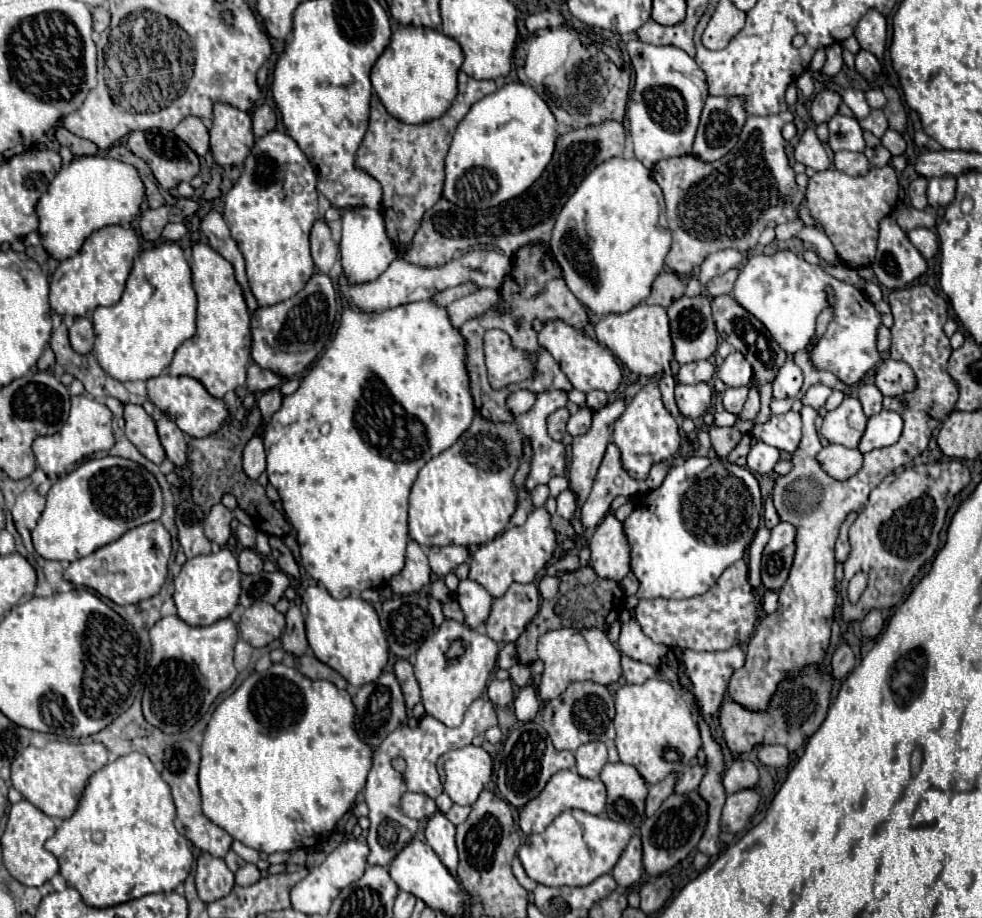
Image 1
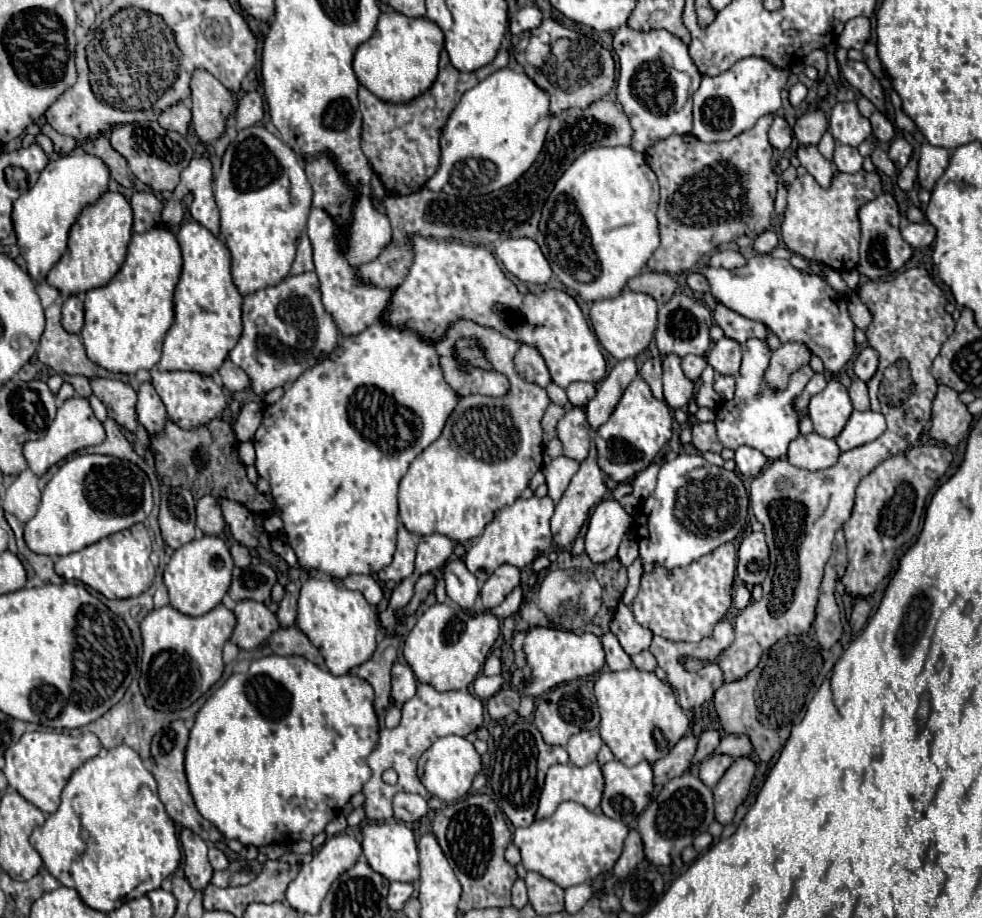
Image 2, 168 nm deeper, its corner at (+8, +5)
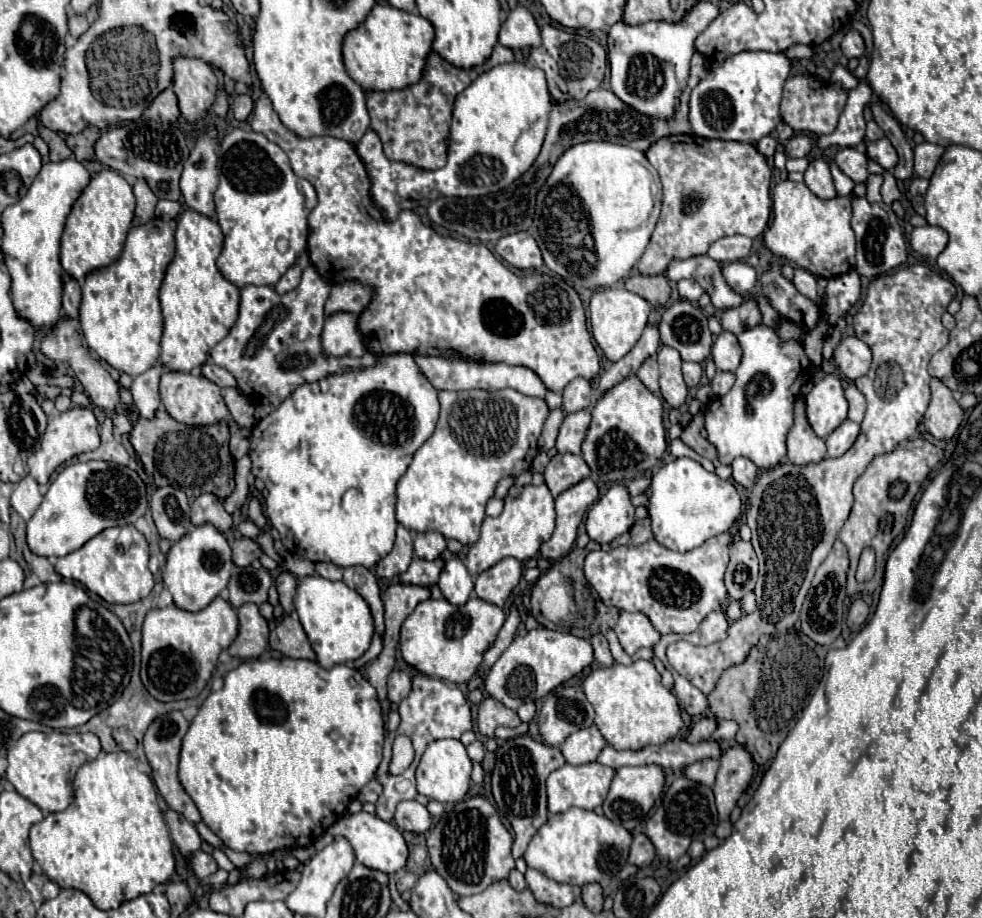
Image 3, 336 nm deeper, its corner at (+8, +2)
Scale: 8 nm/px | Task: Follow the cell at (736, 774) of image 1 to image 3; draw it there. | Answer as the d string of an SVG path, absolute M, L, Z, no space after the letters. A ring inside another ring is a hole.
M703 759L699 763L693 763L685 769L685 775L693 781L699 781L701 785L711 787L715 783L715 775L719 771L719 761L715 759Z

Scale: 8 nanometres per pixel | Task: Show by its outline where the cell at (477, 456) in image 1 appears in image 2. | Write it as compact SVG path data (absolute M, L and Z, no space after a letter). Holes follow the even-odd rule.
M455 322L435 348L439 354L454 354L455 342L461 338L475 338L493 368L509 378L511 388L501 398L459 398L441 436L411 462L407 474L401 478L398 510L401 523L413 534L437 532L455 542L469 542L479 538L495 510L515 502L527 488L531 476L541 470L541 418L551 400L545 388L523 382L515 374L513 356L521 346L519 342L511 342L503 334L481 328L475 322Z

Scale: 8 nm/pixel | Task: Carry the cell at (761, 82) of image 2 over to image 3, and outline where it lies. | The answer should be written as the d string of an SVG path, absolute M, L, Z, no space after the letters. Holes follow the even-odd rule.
M745 51L725 59L721 67L709 71L707 77L691 89L689 123L693 133L705 139L757 143L763 135L769 135L781 119L779 103L789 73L791 59L783 53Z

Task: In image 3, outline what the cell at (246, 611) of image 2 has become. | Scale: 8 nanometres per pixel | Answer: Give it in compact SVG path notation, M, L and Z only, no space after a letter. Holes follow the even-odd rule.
M241 605L237 609L239 615L239 635L229 645L229 655L249 659L259 657L267 649L269 627L265 617L259 613L257 605Z

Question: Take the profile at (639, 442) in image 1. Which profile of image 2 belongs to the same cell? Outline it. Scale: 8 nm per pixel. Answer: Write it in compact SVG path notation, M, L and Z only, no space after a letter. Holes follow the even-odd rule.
M635 378L625 388L609 420L595 430L597 464L615 482L627 482L655 462L657 454L671 438L671 430L673 418L669 406L657 400L651 390L647 390L647 382L643 382L643 378Z

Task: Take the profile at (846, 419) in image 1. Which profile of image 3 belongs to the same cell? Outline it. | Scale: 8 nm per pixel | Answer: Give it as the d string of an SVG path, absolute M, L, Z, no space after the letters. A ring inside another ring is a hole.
M827 375L805 397L807 419L817 437L827 439L847 419L847 399L837 375Z

